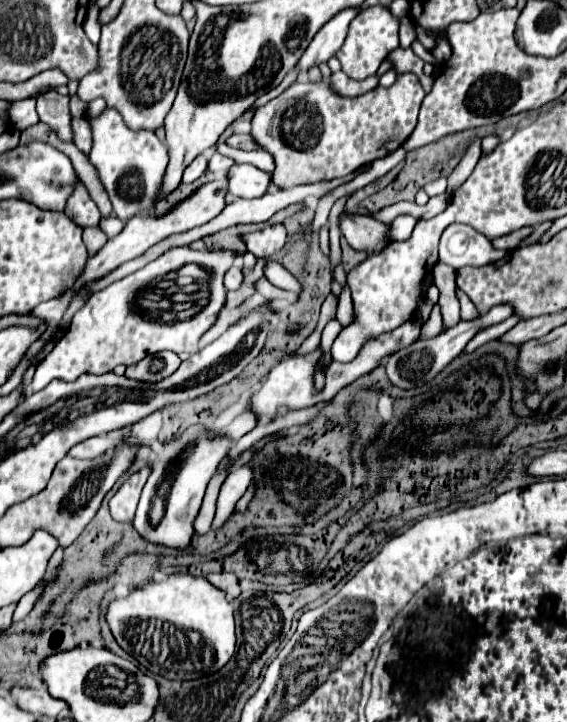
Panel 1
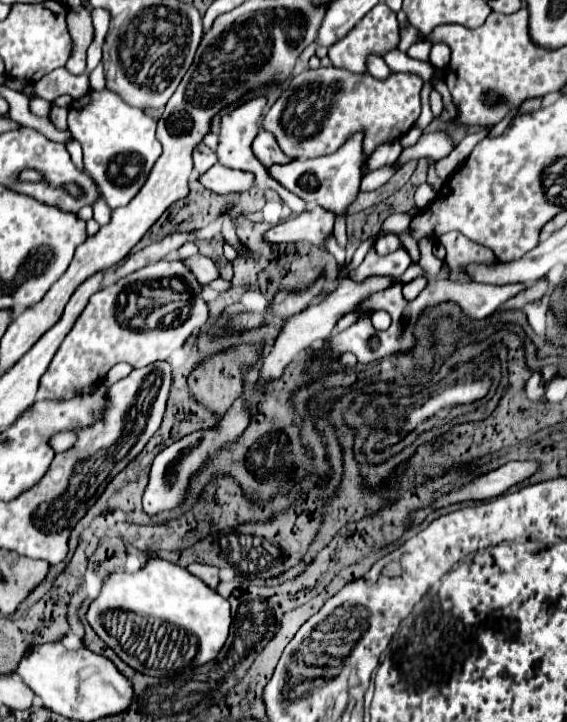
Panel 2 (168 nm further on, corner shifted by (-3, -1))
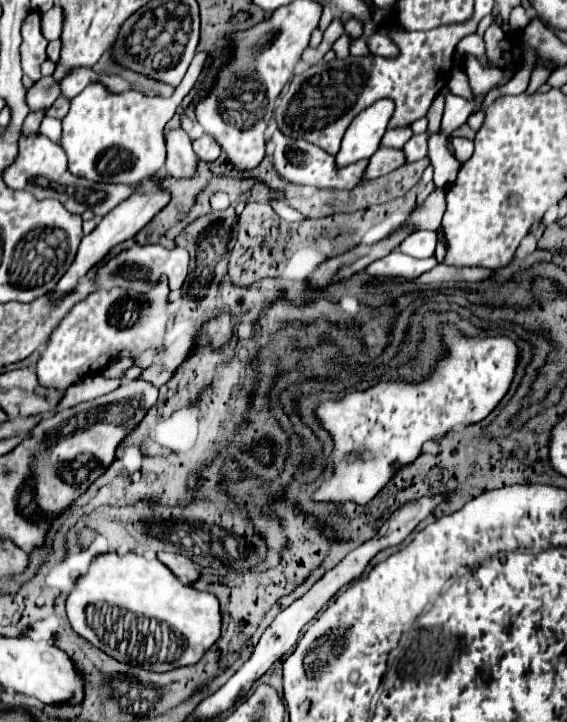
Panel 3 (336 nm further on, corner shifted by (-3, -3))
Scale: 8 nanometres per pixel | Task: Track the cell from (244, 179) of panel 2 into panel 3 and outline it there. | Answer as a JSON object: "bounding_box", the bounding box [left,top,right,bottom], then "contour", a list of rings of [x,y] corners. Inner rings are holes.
{"bounding_box":[164,129,196,179],"contour":[[[170,129],[164,135],[166,139],[166,173],[174,175],[174,179],[190,177],[196,171],[196,153],[192,151],[190,139],[184,129]]]}

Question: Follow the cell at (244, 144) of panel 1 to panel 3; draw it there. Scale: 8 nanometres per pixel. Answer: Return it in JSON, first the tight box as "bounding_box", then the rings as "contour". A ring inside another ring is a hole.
{"bounding_box":[272,131,368,189],"contour":[[[276,131],[272,135],[272,141],[274,141],[274,167],[290,183],[314,185],[314,187],[324,187],[324,189],[352,189],[352,187],[362,185],[364,181],[368,159],[360,159],[358,163],[352,163],[346,167],[336,167],[334,157],[330,157],[330,153],[316,147],[314,143],[308,143],[304,139],[290,139],[282,131]]]}

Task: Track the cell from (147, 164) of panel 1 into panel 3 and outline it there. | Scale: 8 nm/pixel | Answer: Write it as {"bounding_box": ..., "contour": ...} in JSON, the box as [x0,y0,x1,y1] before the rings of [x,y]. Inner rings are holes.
{"bounding_box":[58,73,200,183],"contour":[[[186,73],[182,83],[174,89],[172,97],[168,99],[152,99],[144,97],[136,91],[128,91],[122,95],[112,95],[106,89],[98,85],[86,87],[80,95],[72,99],[68,115],[62,119],[62,137],[58,145],[68,157],[68,171],[76,177],[84,177],[90,181],[104,181],[104,183],[138,183],[146,179],[146,175],[154,175],[162,169],[162,163],[166,159],[164,149],[164,127],[174,117],[178,105],[182,99],[190,93],[200,73]]]}

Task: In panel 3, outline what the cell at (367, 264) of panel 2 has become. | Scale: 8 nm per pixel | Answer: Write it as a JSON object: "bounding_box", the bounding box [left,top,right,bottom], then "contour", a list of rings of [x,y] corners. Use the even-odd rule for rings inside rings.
{"bounding_box":[400,231,436,259],"contour":[[[418,231],[416,235],[410,235],[400,245],[400,251],[411,257],[423,259],[434,256],[436,248],[436,231]]]}

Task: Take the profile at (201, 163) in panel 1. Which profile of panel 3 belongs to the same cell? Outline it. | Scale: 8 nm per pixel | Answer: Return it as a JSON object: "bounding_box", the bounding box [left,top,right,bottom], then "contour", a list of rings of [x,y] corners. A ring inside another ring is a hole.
{"bounding_box":[194,135,220,161],"contour":[[[202,135],[194,141],[194,153],[204,161],[216,161],[220,157],[220,145],[214,137]]]}

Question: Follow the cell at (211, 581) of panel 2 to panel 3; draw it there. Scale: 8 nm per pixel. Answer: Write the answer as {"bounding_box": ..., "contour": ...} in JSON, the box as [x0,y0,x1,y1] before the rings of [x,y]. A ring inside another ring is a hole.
{"bounding_box":[156,551,198,585],"contour":[[[158,551],[156,557],[184,583],[184,585],[192,585],[194,579],[198,577],[198,569],[192,565],[192,561],[180,553],[164,553]]]}

